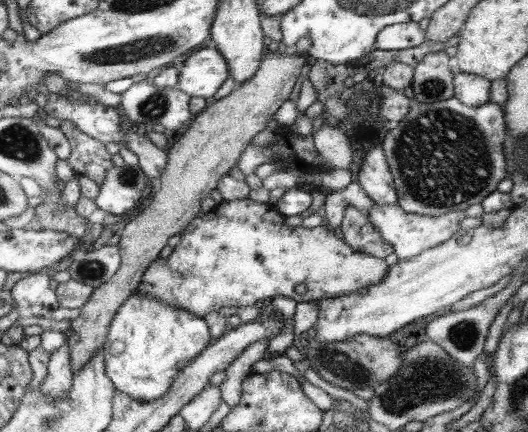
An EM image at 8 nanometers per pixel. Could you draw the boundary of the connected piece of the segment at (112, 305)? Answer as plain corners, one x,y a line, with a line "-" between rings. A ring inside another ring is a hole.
272,48
259,67
258,74
194,115
189,129
180,133
176,143
167,151
167,165
159,176
161,189
153,193
149,206
123,229
119,240
122,262
117,273
107,283
94,288
87,303
80,307
80,315
71,320
71,326
64,333
74,371
87,365
95,351
103,347
115,314
138,289
147,267
157,263
161,249
169,243
169,237
181,233
197,214
203,212
201,199
211,197
211,191
217,188
222,175
238,165
243,151
270,125
273,115
289,100
297,78
307,70
307,62
309,58
306,55
294,50

